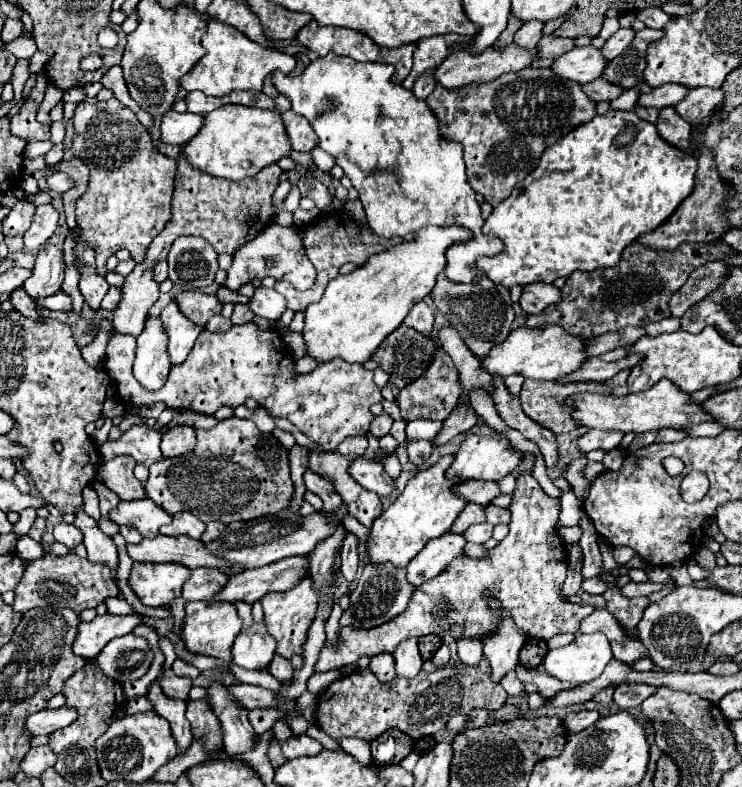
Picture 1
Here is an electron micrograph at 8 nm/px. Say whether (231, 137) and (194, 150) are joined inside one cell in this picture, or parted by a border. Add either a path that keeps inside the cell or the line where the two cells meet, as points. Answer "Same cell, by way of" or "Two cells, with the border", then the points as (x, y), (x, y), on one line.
Same cell, by way of (216, 130)

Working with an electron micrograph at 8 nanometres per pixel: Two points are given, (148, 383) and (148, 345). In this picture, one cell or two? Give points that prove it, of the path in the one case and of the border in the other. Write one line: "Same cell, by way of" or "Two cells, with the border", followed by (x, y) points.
Same cell, by way of (144, 378)

